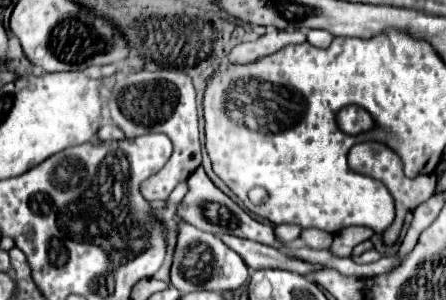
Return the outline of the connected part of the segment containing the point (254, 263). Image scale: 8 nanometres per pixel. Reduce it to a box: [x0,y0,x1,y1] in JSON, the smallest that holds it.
[219,236,319,276]

